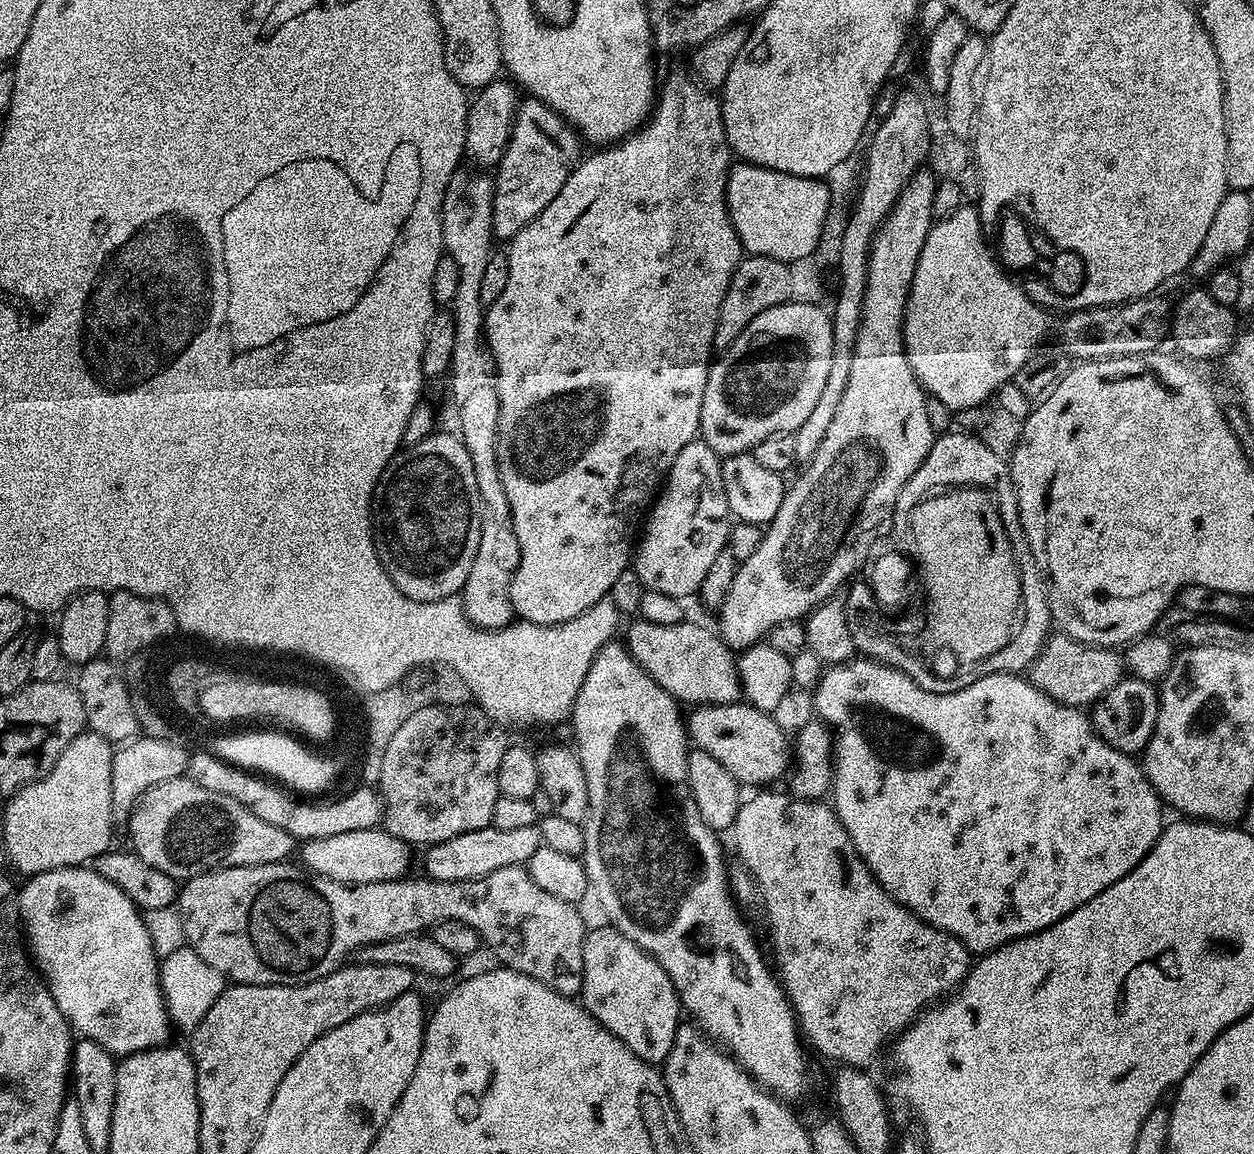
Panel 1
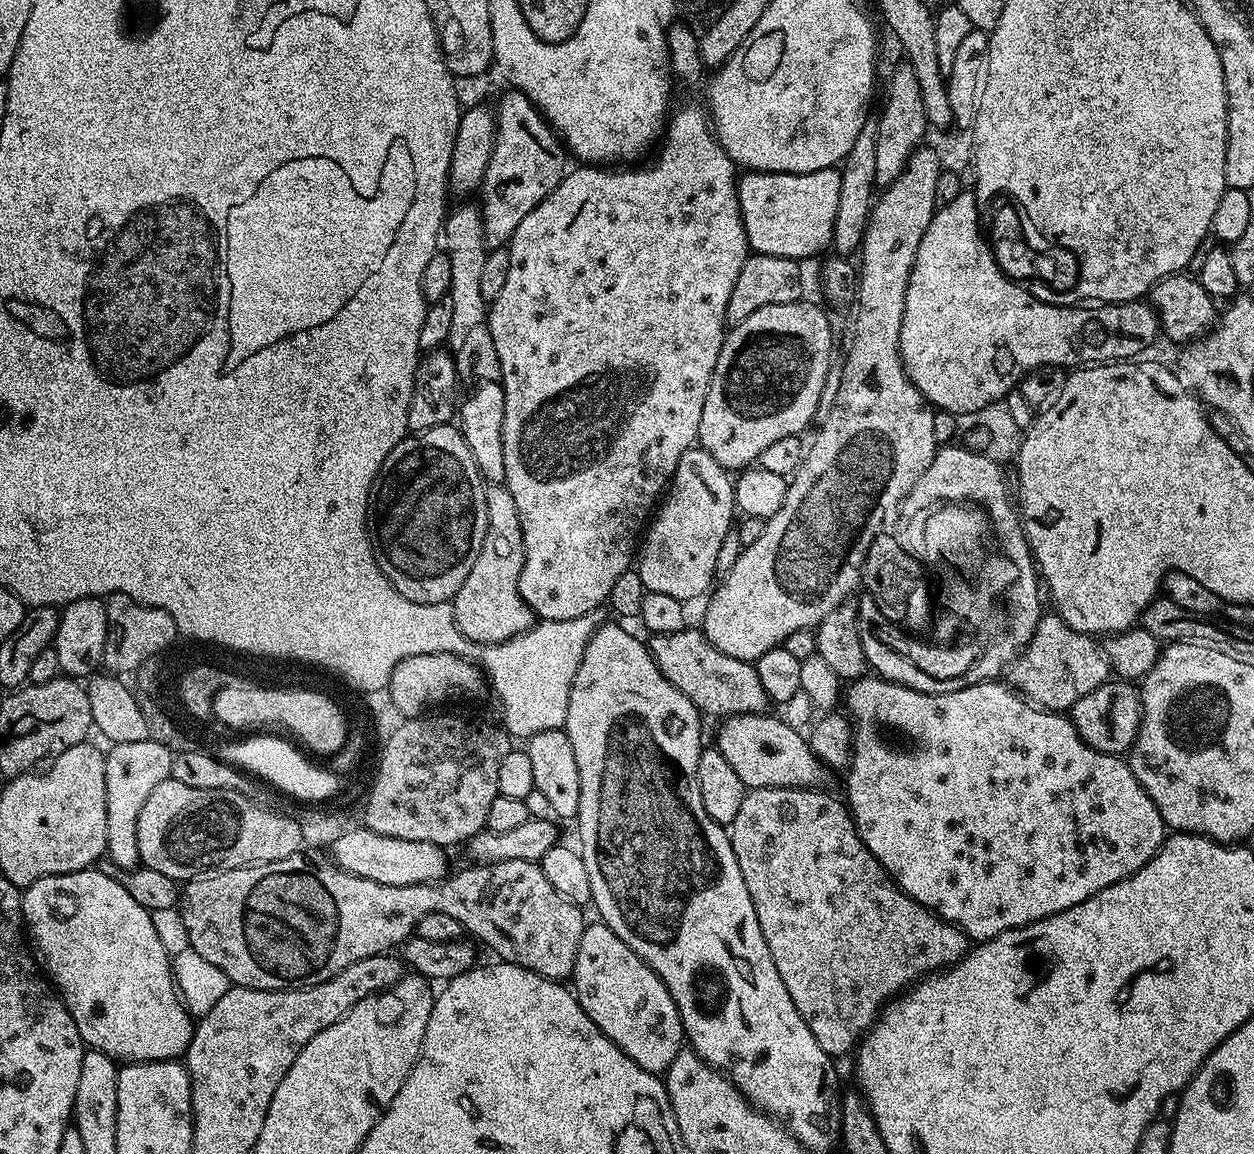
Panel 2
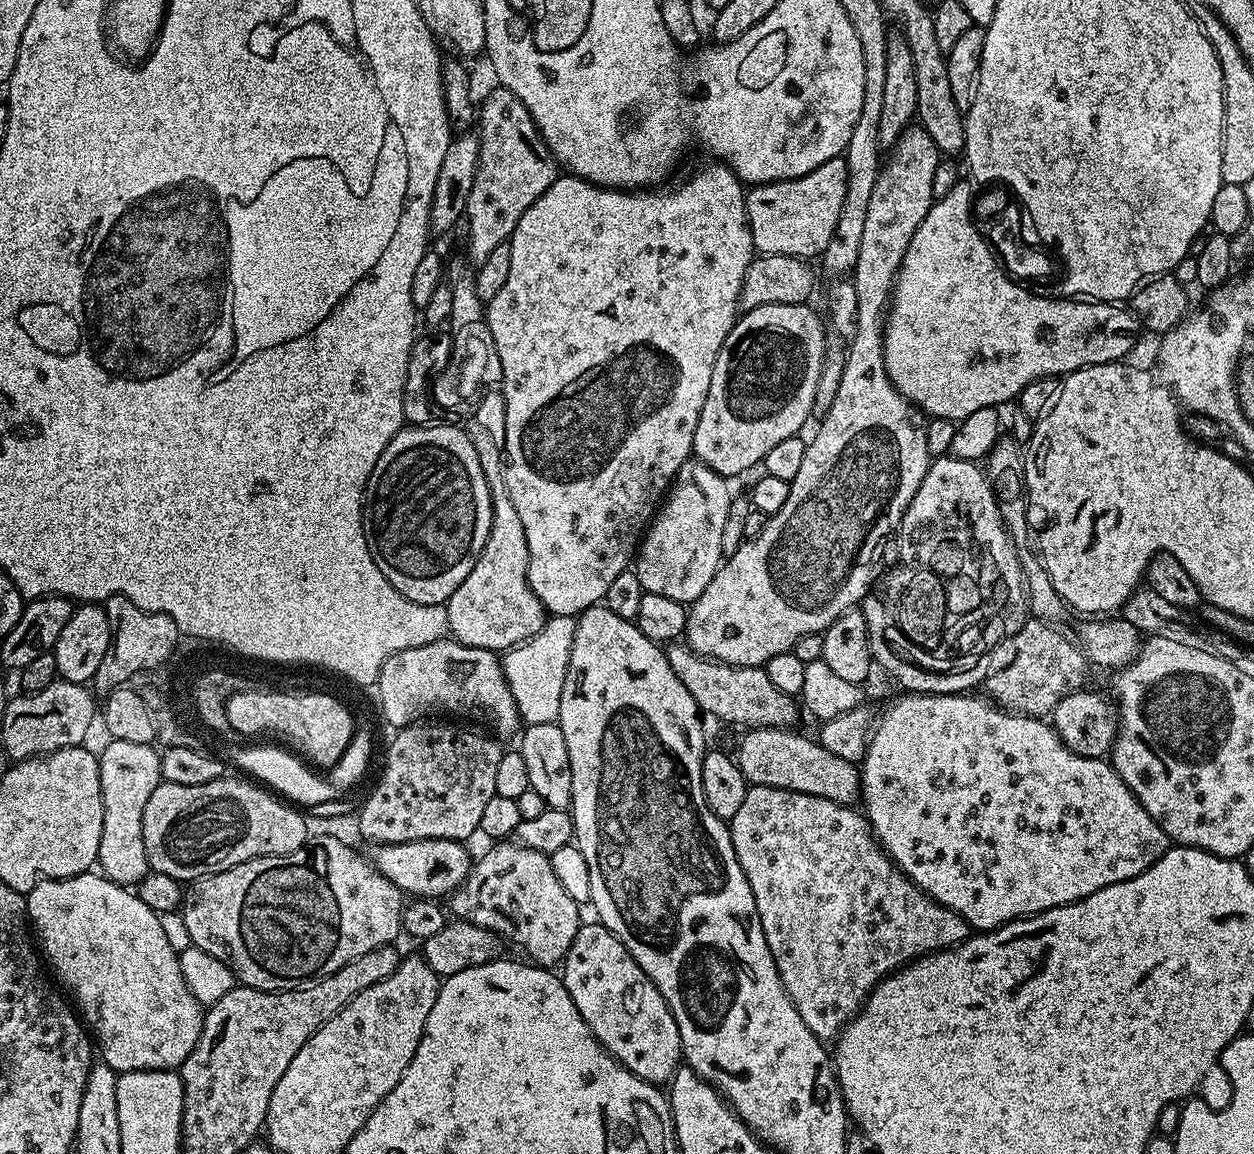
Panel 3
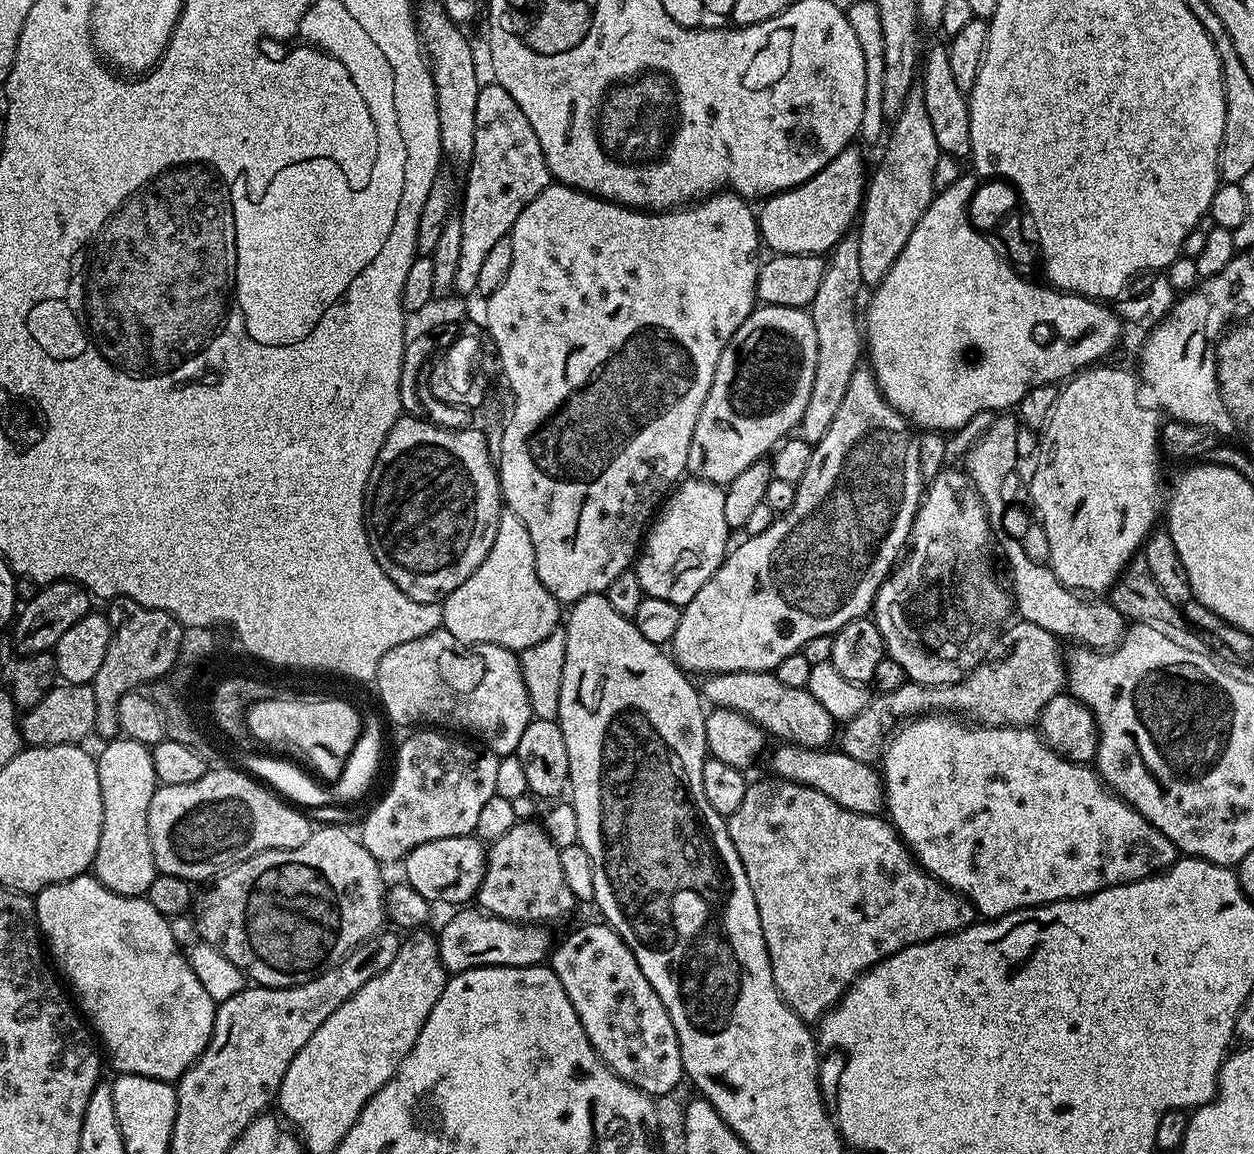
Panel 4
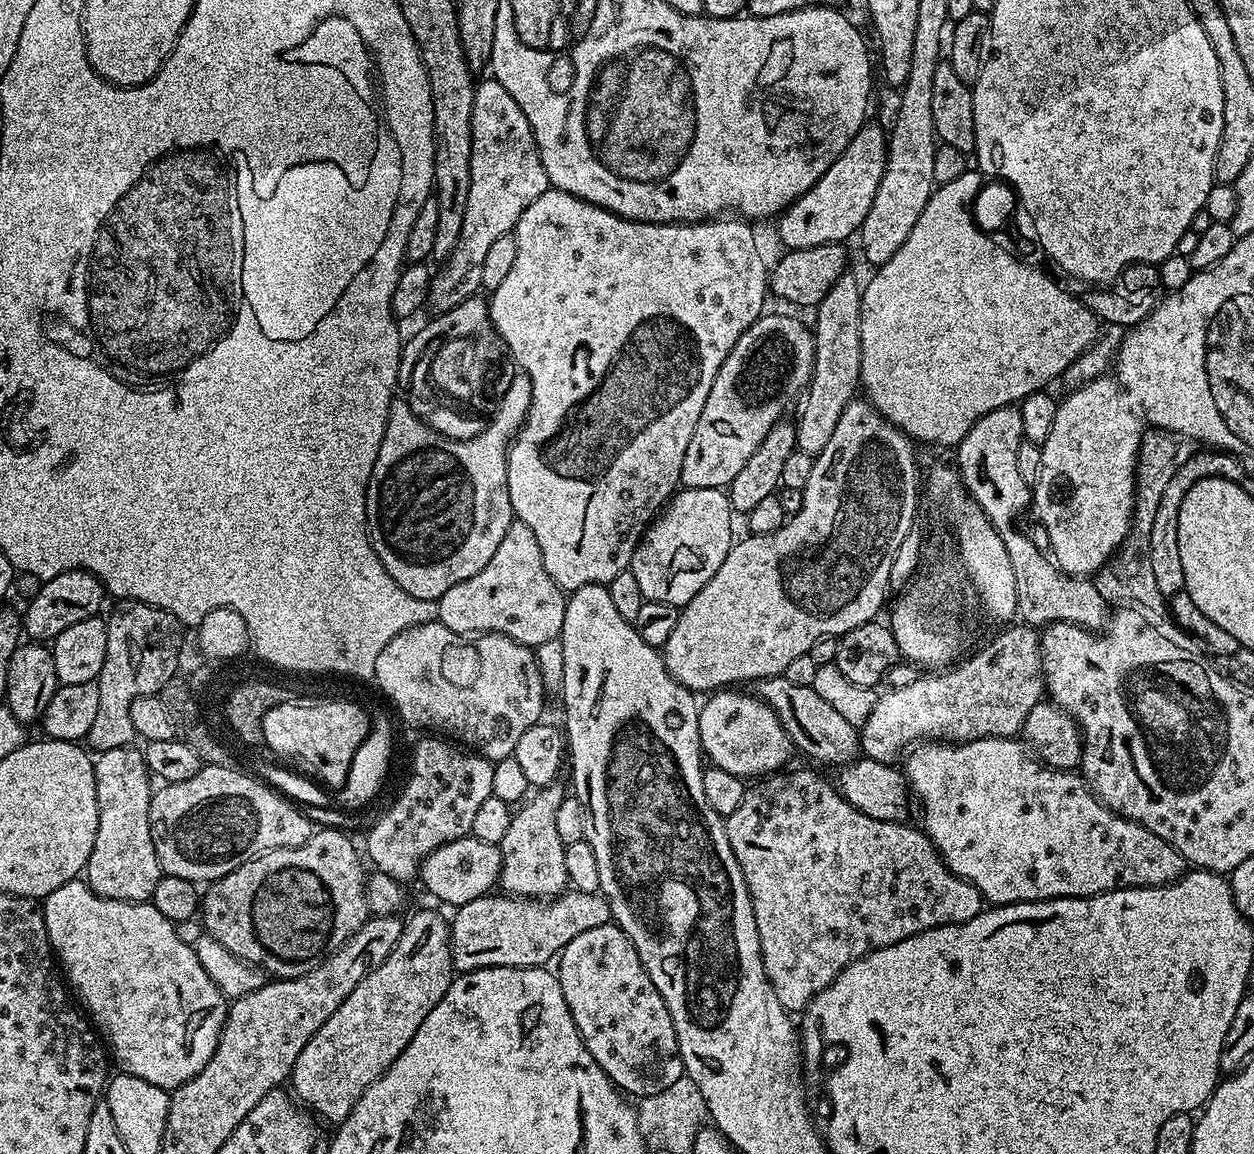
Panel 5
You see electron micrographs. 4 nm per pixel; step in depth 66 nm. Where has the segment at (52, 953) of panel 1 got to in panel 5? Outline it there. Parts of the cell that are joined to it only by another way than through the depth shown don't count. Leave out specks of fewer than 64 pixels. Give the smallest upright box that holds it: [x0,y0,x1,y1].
[42,878,230,1090]

